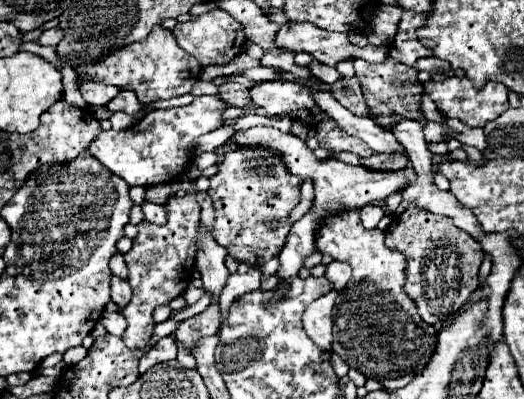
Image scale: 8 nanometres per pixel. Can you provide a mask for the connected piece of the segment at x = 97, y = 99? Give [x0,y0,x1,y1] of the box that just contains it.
[79,82,119,106]

